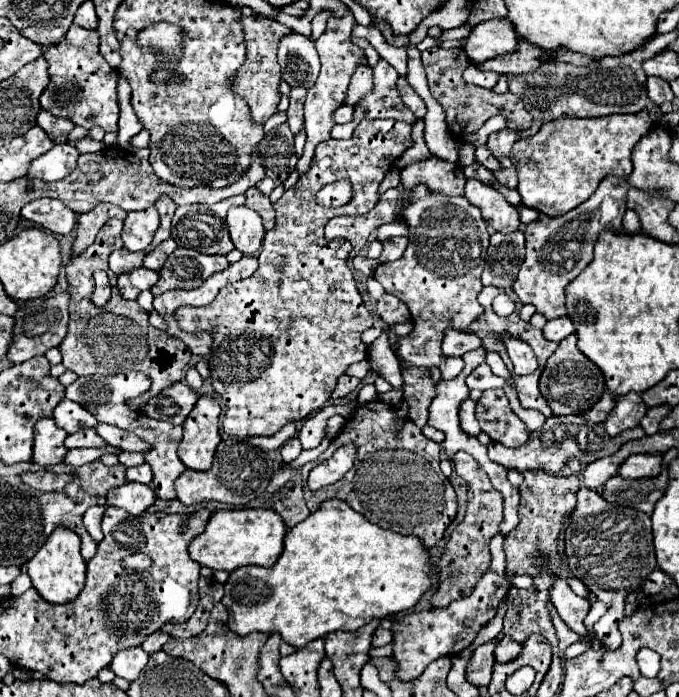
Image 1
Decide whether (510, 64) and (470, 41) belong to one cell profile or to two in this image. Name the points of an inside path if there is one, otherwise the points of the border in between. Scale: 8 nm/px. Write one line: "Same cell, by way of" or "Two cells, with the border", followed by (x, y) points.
Two cells, with the border (479, 67), (481, 64), (484, 64), (487, 60), (502, 55), (508, 55), (508, 53), (516, 52), (518, 37)

